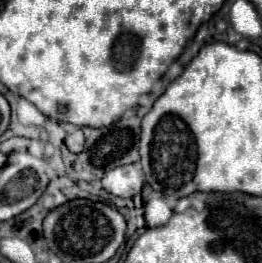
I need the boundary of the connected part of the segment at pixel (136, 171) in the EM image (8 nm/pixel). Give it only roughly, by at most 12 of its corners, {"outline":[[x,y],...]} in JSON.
{"outline":[[138,164],[112,168],[102,188],[114,196],[132,198],[144,186]]}

